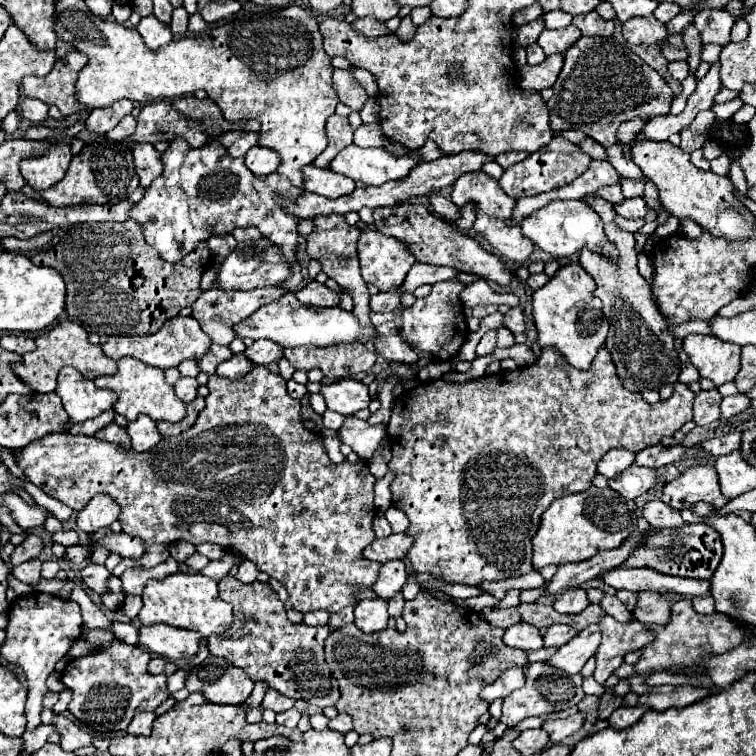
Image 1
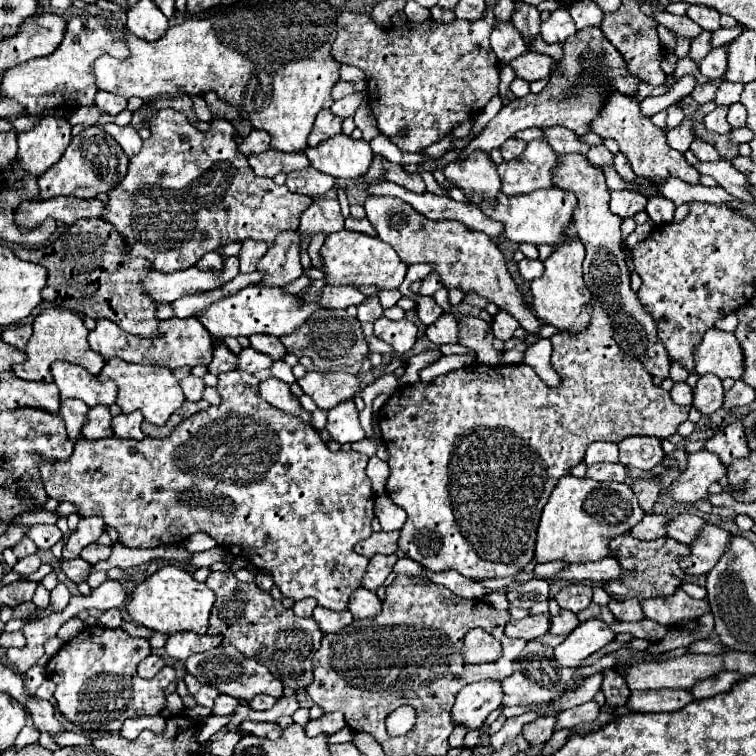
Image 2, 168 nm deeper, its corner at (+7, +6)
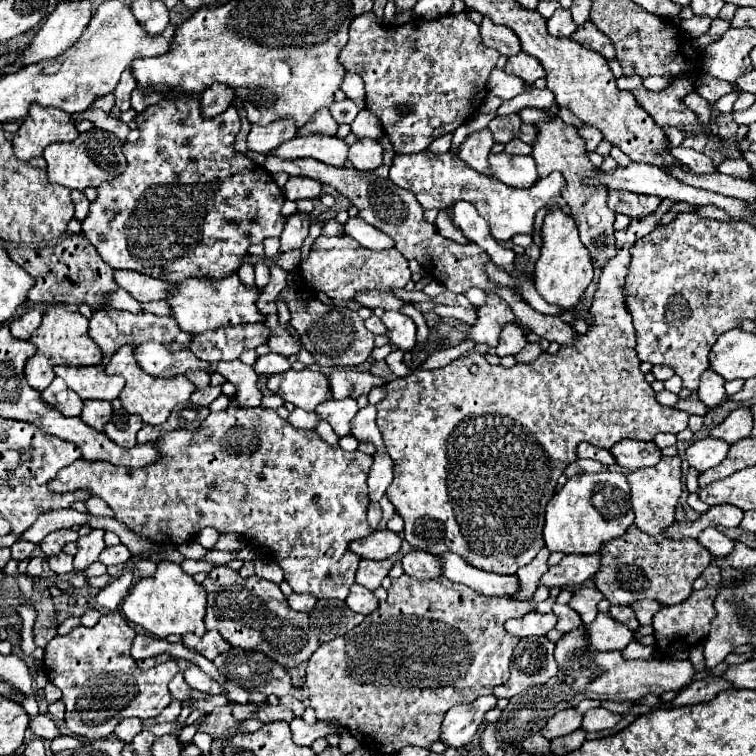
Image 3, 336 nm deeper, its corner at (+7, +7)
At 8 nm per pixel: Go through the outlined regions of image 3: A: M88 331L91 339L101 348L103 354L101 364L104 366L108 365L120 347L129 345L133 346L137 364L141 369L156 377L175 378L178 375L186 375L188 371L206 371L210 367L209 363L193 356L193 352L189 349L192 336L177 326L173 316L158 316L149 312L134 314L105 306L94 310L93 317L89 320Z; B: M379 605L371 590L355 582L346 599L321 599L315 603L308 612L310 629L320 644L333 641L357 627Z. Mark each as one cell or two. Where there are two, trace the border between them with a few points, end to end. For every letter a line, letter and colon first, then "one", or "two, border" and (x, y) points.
A: one
B: two, border (344, 599), (344, 602), (352, 610), (365, 616)

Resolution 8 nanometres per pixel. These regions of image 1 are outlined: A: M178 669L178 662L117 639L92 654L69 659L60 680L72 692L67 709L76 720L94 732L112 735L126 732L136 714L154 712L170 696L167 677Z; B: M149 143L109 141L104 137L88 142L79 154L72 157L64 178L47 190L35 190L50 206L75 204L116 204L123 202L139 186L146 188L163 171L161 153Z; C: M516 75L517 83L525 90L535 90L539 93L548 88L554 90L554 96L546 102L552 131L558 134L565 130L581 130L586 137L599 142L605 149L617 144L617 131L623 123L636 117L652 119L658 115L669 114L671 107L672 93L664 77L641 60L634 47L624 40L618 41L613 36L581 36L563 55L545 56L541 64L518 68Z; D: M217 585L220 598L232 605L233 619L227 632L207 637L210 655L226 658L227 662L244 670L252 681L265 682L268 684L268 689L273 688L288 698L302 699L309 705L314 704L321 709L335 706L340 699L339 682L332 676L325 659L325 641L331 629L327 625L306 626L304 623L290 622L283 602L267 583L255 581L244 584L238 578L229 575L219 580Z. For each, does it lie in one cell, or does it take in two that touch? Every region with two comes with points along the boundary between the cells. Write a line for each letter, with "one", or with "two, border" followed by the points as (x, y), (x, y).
A: two, border (152, 654), (146, 670), (153, 674), (163, 674), (166, 677)
B: two, border (130, 143), (133, 165), (140, 185)
C: two, border (563, 55), (561, 70), (552, 87)
D: one

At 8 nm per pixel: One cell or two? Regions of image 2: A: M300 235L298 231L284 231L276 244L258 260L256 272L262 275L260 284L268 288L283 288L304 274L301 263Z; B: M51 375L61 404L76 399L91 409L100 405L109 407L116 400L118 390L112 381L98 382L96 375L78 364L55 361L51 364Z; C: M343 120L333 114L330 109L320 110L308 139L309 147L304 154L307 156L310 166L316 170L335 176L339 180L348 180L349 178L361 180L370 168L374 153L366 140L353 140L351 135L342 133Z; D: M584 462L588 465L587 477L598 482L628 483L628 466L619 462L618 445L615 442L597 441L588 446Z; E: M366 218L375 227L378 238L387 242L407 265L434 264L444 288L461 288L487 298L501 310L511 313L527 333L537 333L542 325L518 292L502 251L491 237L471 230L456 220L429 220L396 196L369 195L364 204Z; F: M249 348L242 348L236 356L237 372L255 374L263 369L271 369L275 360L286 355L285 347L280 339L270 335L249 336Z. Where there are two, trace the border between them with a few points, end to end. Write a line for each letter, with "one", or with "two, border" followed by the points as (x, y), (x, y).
A: one
B: one
C: two, border (341, 133), (324, 139), (314, 147), (309, 147)
D: two, border (618, 462), (600, 462), (588, 465)
E: one
F: two, border (250, 347), (268, 355), (274, 360)

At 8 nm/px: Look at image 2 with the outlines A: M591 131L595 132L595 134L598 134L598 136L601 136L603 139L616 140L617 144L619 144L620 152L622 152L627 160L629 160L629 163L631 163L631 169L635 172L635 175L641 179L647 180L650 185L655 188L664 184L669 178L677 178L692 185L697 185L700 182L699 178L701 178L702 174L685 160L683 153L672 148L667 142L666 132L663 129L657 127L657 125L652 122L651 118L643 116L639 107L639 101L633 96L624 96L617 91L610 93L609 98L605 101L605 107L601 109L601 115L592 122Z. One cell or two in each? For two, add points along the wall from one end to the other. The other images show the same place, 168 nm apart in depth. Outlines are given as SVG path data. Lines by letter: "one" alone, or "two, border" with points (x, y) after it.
A: one

